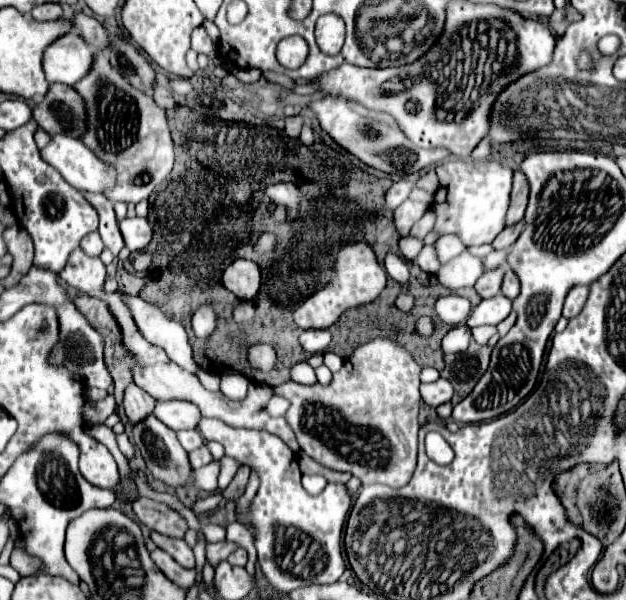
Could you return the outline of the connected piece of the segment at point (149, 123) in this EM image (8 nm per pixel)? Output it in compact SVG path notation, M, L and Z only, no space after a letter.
M102 52L96 54L92 72L74 84L74 90L84 98L88 108L88 132L82 136L82 142L102 160L114 164L118 172L118 186L106 192L106 196L112 202L122 200L126 204L146 200L174 166L174 142L170 138L166 112L156 106L150 96L124 80Z

